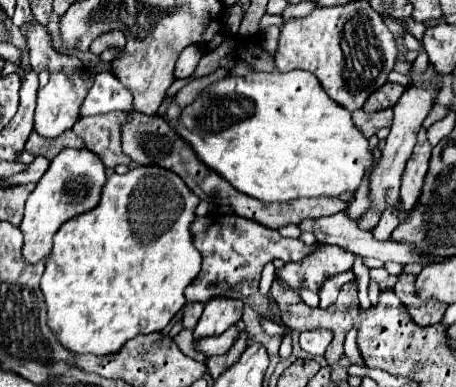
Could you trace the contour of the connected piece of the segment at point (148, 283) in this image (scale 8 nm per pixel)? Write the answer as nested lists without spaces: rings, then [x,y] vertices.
[[[132,167],[126,175],[110,175],[96,209],[74,217],[58,229],[52,241],[52,253],[46,257],[46,269],[40,279],[44,293],[48,327],[70,353],[112,355],[136,335],[162,331],[184,307],[184,289],[200,271],[200,253],[190,241],[190,223],[200,199],[186,183],[158,167]]]

